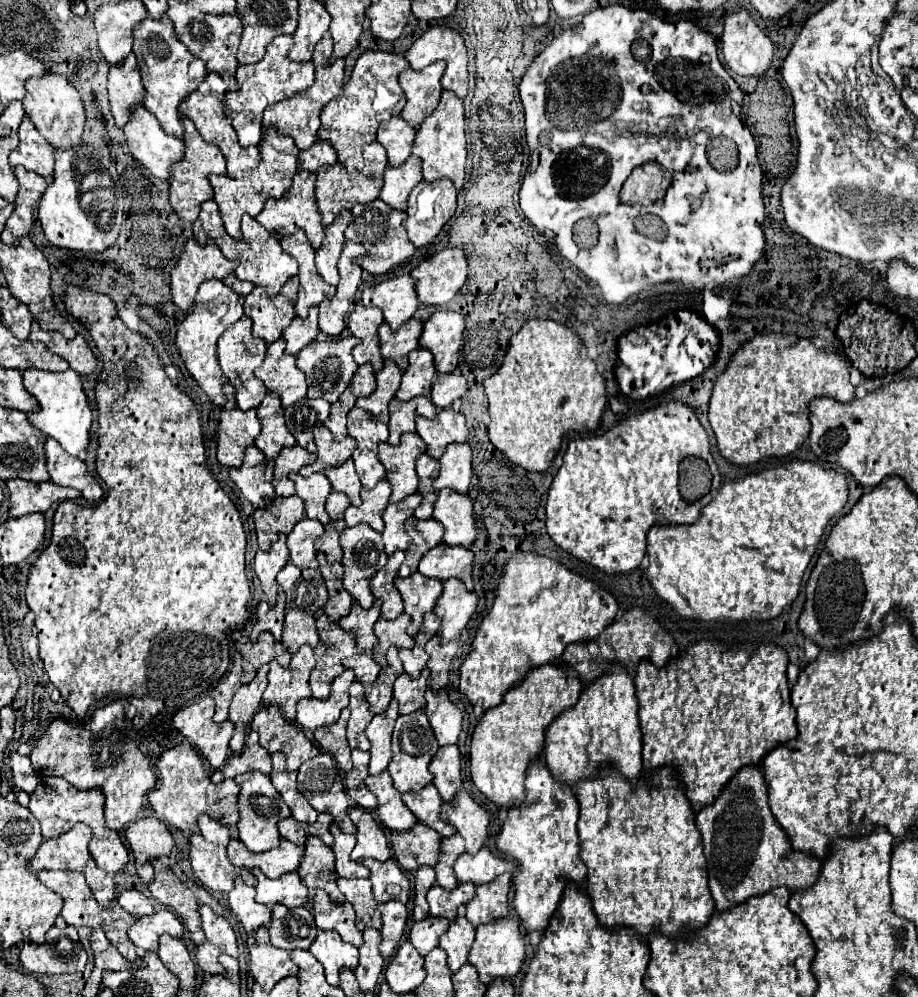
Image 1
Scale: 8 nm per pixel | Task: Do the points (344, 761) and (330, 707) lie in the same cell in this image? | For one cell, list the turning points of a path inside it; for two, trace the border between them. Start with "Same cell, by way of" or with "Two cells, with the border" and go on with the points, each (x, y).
Two cells, with the border (314, 732), (317, 728), (333, 724), (334, 721), (338, 720), (340, 713), (349, 707)

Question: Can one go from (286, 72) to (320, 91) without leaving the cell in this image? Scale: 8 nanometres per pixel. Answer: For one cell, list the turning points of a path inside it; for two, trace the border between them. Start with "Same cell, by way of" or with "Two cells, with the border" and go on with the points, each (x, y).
Two cells, with the border (264, 127), (263, 116), (265, 108), (290, 98), (297, 92), (305, 91), (310, 85), (313, 85), (315, 71), (311, 61)

